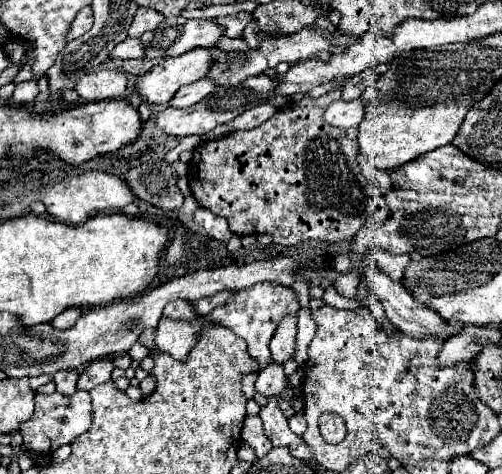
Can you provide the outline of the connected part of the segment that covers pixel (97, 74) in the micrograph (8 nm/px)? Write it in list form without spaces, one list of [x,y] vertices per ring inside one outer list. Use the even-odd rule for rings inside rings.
[[[99,68],[95,72],[85,74],[75,86],[75,92],[85,102],[119,98],[125,90],[127,90],[127,76],[123,72],[109,70],[109,68]]]

